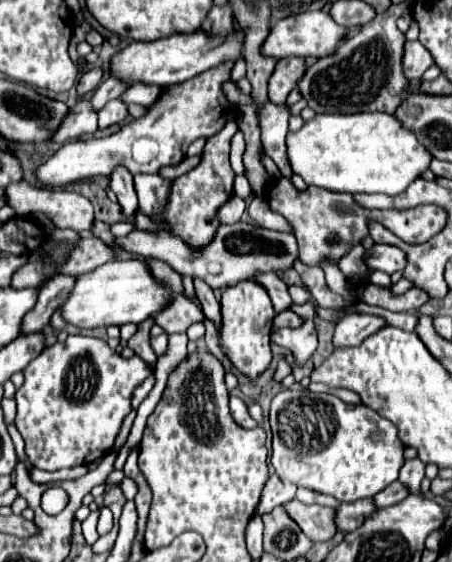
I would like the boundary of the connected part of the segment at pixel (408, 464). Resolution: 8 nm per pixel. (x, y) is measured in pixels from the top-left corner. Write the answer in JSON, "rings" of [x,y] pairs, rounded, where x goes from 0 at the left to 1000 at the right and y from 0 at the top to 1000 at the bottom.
{"rings":[[[912,815],[912,819],[898,819],[894,829],[885,833],[885,858],[898,861],[907,868],[912,879],[925,879],[929,875],[929,858],[938,851],[938,822],[929,815]]]}

